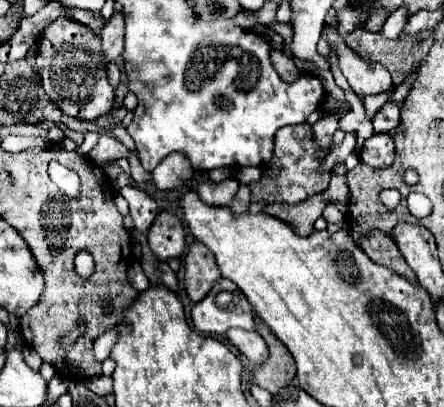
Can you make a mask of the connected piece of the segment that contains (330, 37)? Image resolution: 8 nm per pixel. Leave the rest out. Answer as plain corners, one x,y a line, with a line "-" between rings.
324,28
322,36
328,40
328,44
332,44
338,52
338,60
340,60
340,70
346,76
350,88
360,96
368,96
368,94
380,94
392,88
392,78
390,72
380,66
378,62
366,60
360,54
356,54
354,50
350,50
344,44
344,38
338,34
336,28

